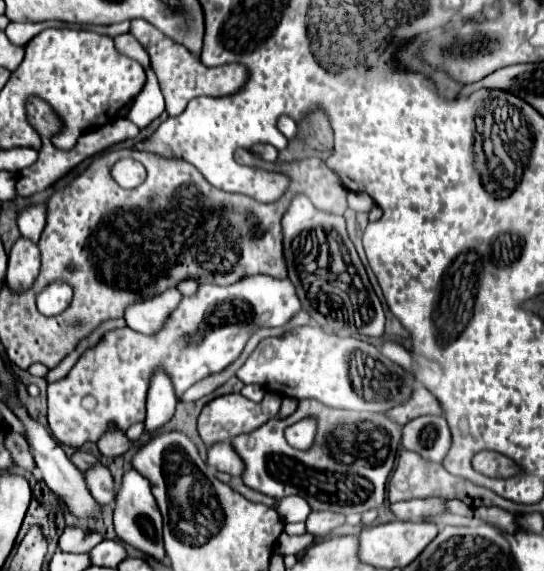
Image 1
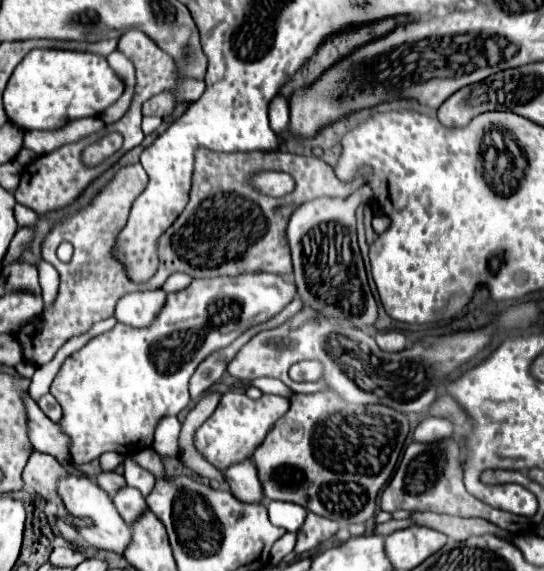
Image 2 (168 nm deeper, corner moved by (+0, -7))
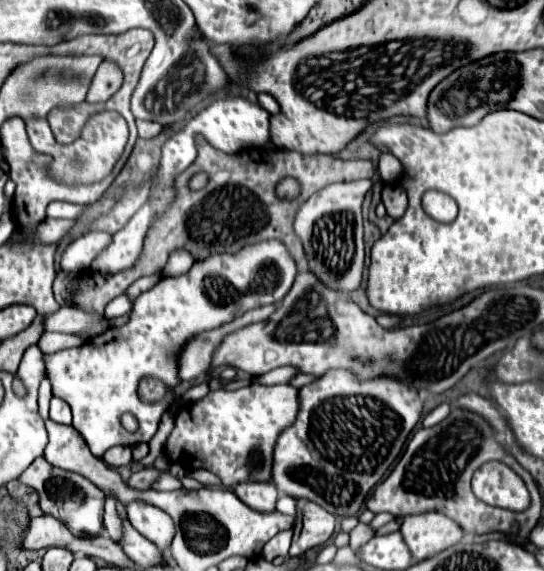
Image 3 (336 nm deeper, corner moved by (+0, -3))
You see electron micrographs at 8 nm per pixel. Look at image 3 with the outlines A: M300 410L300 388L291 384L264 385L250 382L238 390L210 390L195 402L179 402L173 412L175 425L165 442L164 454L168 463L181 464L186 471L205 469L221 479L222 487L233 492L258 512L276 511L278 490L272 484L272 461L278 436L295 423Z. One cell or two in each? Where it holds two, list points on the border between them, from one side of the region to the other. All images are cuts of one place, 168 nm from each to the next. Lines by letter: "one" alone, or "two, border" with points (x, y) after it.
A: two, border (271, 483), (267, 481), (244, 480), (232, 488)

